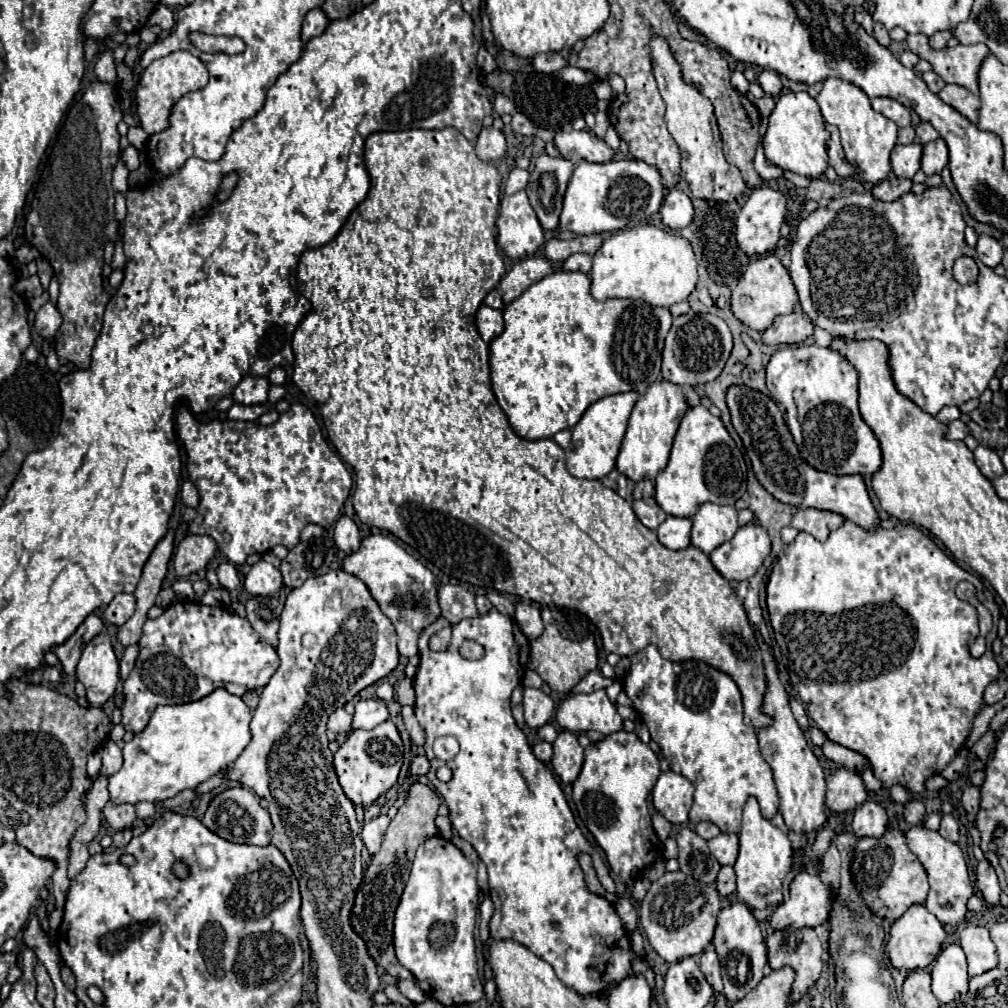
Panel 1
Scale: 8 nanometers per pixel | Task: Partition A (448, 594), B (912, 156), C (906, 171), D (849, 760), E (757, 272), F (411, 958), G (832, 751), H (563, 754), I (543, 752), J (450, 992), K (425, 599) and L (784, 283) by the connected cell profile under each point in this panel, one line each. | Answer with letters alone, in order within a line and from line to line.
A
B C
D G
E L
F J
H
I
K

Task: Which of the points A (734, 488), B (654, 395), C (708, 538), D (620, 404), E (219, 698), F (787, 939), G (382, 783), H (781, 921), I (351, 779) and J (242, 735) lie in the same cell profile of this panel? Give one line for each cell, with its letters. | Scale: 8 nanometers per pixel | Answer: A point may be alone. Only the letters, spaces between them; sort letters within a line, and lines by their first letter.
A
B
C
D
E J
F
G I
H

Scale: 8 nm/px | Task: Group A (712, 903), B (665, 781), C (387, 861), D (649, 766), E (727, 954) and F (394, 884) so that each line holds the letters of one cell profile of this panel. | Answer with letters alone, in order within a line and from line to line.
A
B
C F
D
E

